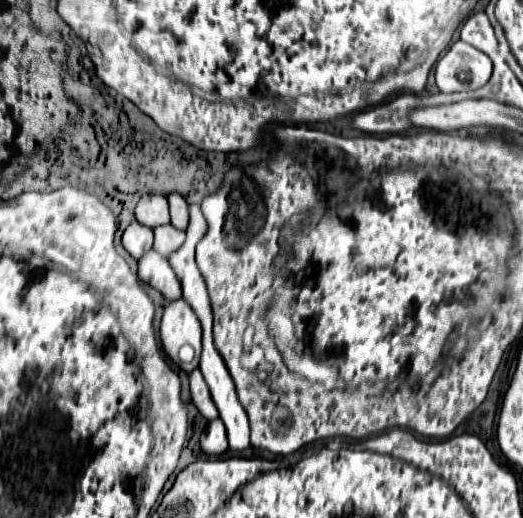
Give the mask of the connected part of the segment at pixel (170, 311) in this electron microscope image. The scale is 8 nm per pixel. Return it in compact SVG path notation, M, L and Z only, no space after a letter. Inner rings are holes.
M182 298L166 304L160 322L160 340L167 357L180 369L192 372L198 368L202 351L202 328L196 314Z

